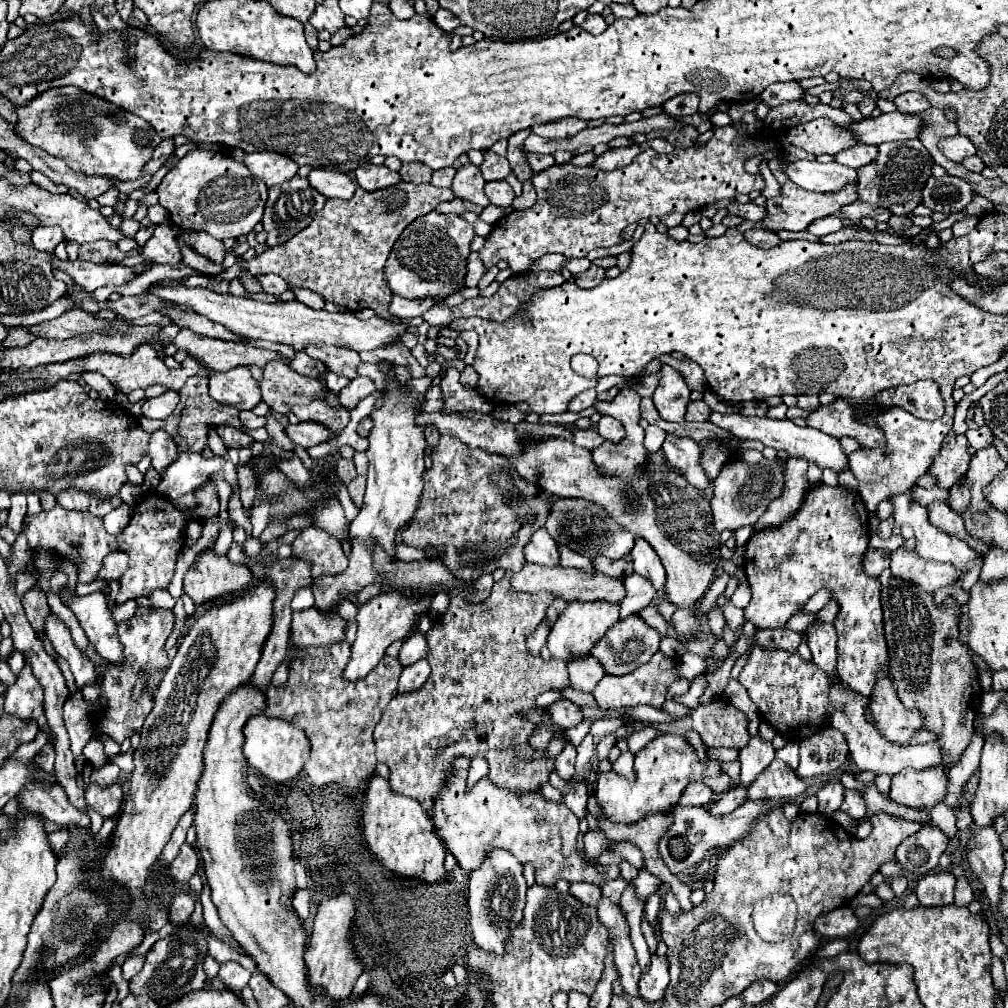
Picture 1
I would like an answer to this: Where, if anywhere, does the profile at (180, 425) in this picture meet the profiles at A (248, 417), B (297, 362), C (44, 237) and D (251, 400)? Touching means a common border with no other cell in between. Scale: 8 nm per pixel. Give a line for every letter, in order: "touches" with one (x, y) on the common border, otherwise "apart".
A: touches (239, 419)
B: apart
C: apart
D: touches (219, 401)

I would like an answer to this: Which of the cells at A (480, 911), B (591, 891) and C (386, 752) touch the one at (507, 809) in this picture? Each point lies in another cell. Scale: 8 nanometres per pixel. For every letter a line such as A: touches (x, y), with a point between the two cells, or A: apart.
A: touches (496, 849)
B: touches (587, 882)
C: touches (447, 779)

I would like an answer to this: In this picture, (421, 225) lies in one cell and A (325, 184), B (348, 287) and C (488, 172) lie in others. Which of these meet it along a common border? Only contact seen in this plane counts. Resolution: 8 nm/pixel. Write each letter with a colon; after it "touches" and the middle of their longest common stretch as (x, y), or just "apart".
A: apart
B: touches (393, 245)
C: apart

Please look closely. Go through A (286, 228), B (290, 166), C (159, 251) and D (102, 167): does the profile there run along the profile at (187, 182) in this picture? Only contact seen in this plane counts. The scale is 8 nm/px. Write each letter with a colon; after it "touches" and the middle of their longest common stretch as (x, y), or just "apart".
A: touches (265, 204)
B: touches (254, 175)
C: touches (174, 224)
D: apart

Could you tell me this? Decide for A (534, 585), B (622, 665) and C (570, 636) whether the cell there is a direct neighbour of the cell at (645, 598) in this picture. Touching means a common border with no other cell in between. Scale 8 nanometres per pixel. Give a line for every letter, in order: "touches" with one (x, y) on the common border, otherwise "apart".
A: touches (624, 590)
B: touches (628, 615)
C: touches (619, 610)

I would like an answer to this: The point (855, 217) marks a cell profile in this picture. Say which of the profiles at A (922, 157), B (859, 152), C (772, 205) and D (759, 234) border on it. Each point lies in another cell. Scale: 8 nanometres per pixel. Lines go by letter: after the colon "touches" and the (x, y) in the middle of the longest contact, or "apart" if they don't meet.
A: touches (875, 205)
B: apart
C: touches (847, 204)
D: apart

